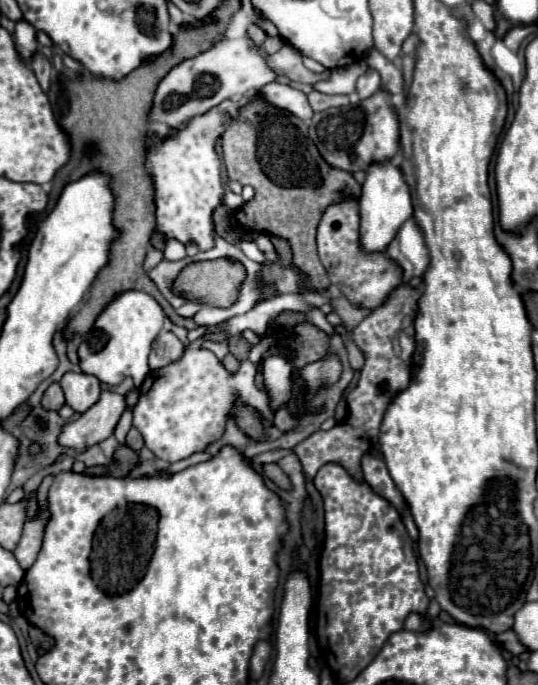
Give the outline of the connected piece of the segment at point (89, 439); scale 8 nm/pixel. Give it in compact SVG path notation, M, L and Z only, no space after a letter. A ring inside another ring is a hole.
M103 392L87 412L63 426L59 434L59 444L75 452L85 452L87 448L103 442L113 434L123 412L125 396L115 392Z

